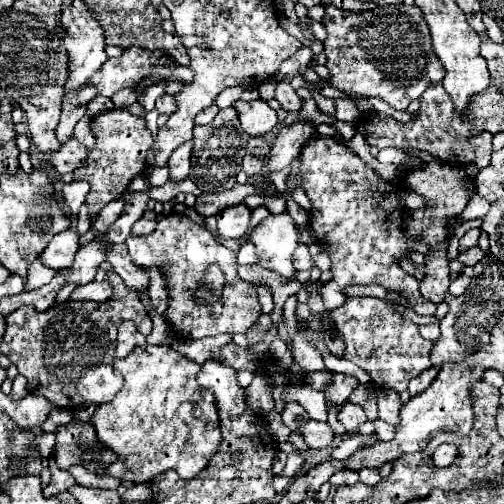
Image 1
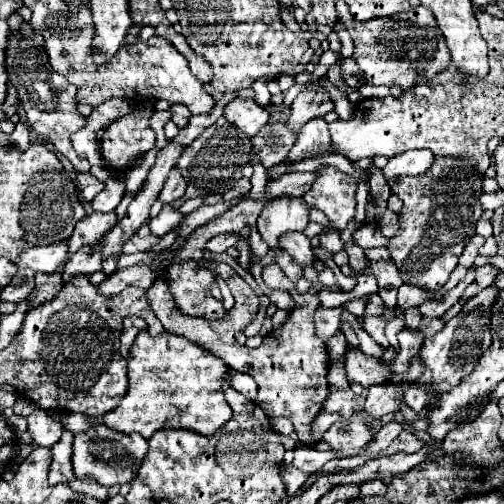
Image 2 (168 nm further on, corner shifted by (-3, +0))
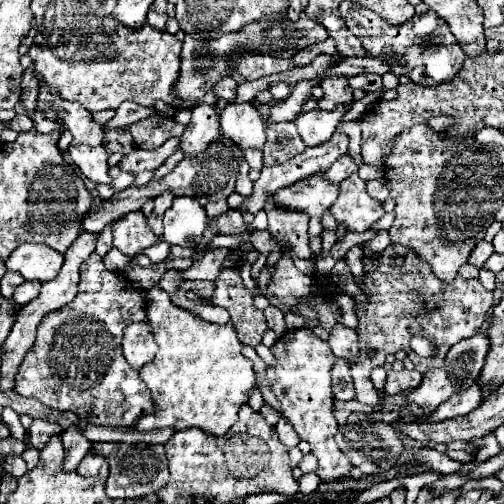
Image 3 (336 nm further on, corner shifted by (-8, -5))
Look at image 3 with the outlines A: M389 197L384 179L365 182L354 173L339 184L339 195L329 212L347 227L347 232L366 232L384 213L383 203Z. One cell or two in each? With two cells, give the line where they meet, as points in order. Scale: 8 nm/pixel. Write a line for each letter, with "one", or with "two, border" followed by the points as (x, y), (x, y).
A: two, border (365, 182), (367, 192), (382, 203)

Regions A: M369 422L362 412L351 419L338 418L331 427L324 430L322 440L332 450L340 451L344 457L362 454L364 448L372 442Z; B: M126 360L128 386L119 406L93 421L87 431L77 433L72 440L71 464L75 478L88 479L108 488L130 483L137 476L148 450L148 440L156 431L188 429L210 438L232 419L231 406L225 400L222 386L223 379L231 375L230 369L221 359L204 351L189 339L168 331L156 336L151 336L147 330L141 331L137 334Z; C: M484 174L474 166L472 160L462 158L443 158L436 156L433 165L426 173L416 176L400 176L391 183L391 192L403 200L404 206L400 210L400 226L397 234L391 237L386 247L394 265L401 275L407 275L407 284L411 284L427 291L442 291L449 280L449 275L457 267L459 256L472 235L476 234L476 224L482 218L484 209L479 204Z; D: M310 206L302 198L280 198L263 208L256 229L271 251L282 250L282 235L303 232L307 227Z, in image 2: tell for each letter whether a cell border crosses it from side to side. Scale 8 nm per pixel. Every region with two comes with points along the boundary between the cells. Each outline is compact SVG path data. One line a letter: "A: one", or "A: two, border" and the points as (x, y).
A: one
B: two, border (96, 420), (120, 433), (137, 433), (147, 440)
C: one
D: one

